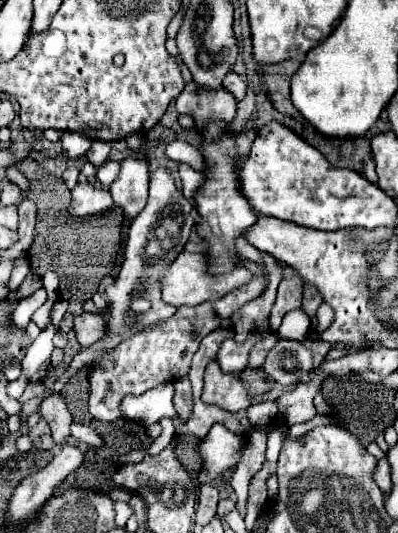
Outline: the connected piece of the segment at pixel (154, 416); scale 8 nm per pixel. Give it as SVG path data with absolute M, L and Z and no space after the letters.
M160 383L158 387L146 391L144 395L126 397L122 401L122 417L142 421L148 427L158 423L162 417L176 419L172 397L174 397L174 385Z

